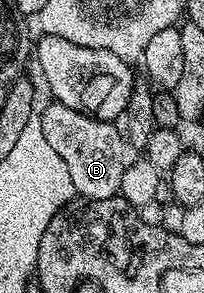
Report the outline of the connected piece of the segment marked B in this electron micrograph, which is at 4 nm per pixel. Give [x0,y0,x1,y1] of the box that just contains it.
[37,102,129,200]

